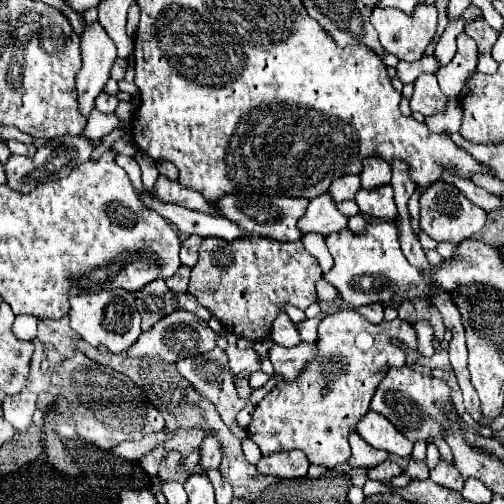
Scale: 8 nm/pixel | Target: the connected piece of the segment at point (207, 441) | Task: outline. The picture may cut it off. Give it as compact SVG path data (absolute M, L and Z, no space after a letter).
M208 436L202 440L202 458L200 464L204 470L208 468L220 468L220 460L222 460L222 446L218 442L218 438Z

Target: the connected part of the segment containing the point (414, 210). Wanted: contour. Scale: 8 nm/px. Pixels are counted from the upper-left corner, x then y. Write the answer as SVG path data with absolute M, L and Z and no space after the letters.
M414 190L414 194L410 196L410 214L412 214L412 228L414 228L414 234L418 234L418 212L420 212L420 204L418 204L418 198L420 198L420 190Z

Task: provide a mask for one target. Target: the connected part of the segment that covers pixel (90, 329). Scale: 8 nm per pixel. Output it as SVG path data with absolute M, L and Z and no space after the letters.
M102 290L70 298L70 326L92 346L106 346L120 354L130 348L140 336L140 312L134 304L134 294L128 290Z

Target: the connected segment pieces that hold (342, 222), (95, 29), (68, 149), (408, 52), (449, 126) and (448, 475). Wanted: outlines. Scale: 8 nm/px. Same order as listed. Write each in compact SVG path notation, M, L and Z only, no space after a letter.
M330 194L316 196L316 200L310 200L310 206L306 214L300 218L300 230L302 234L318 232L322 236L328 236L332 232L340 232L348 226L348 216L344 216Z
M100 22L86 24L82 32L82 70L76 76L80 112L84 116L94 108L96 96L110 78L110 66L116 60L116 46L104 32Z
M62 136L62 138L54 138L54 142L38 148L38 152L32 158L26 156L10 156L10 188L18 190L18 192L30 192L32 188L52 182L52 180L60 180L64 176L68 176L76 166L84 164L90 154L94 150L94 142L86 136Z
M418 4L412 14L404 14L398 8L384 8L384 10L374 8L372 10L372 24L380 36L380 44L384 46L386 52L390 52L406 62L418 60L424 54L426 46L436 40L436 36L438 36L436 22L438 22L438 10L436 10L436 6L428 6L428 4Z
M448 100L444 112L436 112L436 114L426 118L426 126L432 132L448 132L450 134L450 132L458 132L460 120L462 120L460 102L458 100Z
M440 458L440 462L436 464L436 468L430 472L430 478L436 482L436 484L442 484L442 486L448 486L456 492L462 490L462 484L464 480L460 478L460 472L456 468L454 462L446 462Z

